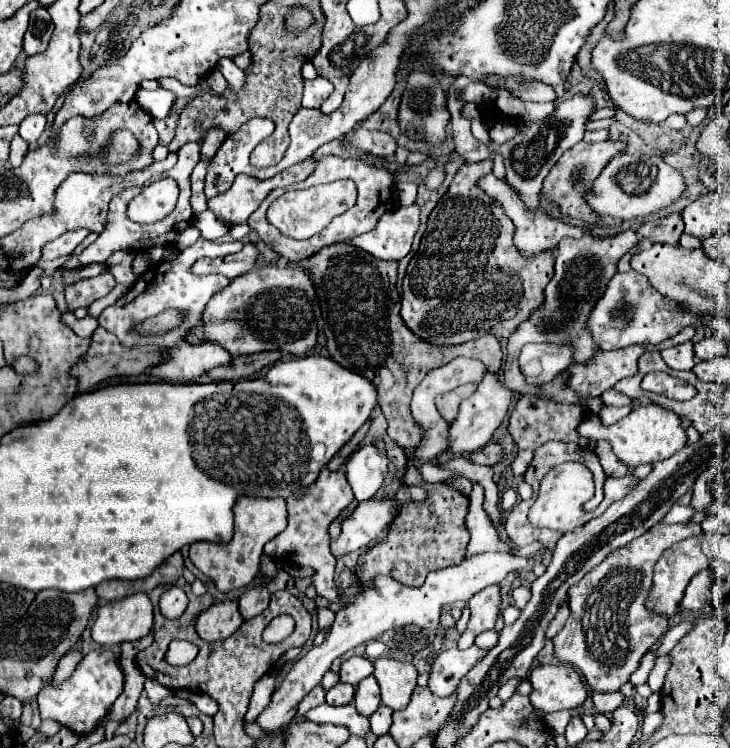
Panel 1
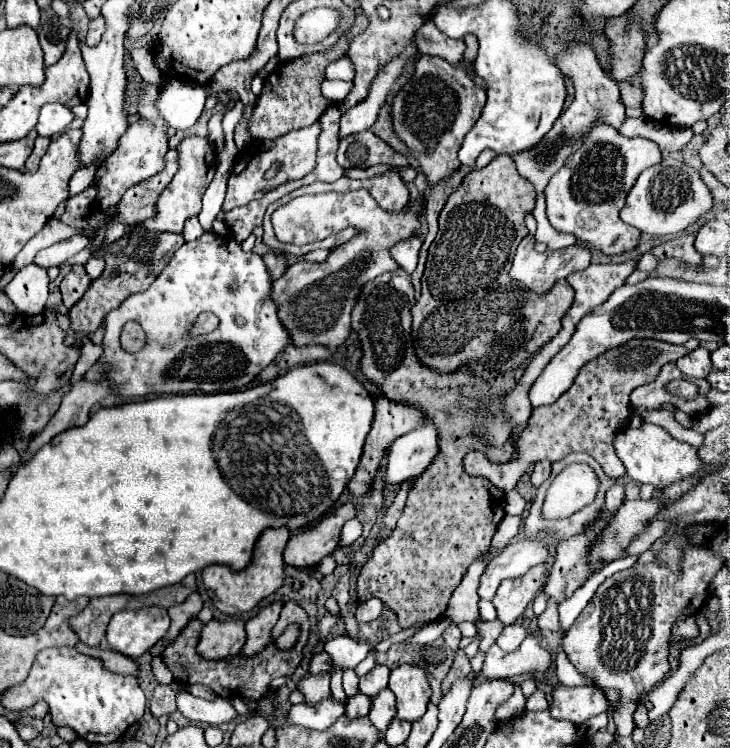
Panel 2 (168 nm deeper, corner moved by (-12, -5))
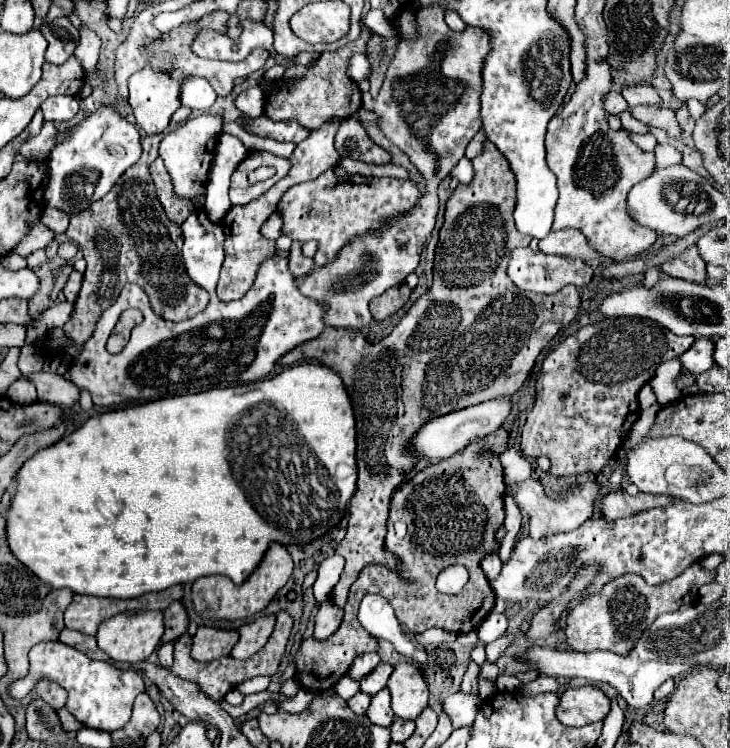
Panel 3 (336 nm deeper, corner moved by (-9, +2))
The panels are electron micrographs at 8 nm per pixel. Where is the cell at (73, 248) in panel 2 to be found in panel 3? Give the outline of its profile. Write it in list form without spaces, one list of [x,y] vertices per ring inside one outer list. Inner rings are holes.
[[[37,221],[33,225],[33,229],[29,231],[29,237],[25,241],[21,241],[21,245],[17,245],[15,253],[19,253],[21,257],[29,257],[31,253],[45,249],[53,239],[55,239],[55,233],[49,227],[45,227],[41,221]]]

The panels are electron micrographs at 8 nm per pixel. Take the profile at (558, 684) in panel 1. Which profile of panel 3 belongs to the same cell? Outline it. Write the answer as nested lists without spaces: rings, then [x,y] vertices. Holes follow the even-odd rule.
[[[593,687],[567,689],[561,693],[555,713],[563,725],[581,727],[593,721],[603,721],[609,713],[609,699],[603,691]]]

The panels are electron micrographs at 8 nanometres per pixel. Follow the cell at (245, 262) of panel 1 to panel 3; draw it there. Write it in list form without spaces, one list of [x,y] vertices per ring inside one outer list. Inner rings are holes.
[[[293,241],[291,251],[289,251],[289,257],[287,257],[287,261],[289,261],[289,271],[293,273],[293,277],[305,277],[305,271],[315,265],[313,259],[303,257],[302,245],[303,243],[299,241]]]

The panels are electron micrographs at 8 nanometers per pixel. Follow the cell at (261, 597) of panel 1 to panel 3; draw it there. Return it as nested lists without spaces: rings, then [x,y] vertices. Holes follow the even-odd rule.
[[[267,613],[257,619],[253,619],[247,625],[239,627],[239,641],[231,651],[231,657],[235,659],[249,659],[253,653],[257,653],[269,639],[275,627],[275,615]]]

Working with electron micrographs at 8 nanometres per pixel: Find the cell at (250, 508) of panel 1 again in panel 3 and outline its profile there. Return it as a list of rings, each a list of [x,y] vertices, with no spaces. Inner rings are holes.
[[[271,543],[269,549],[265,551],[261,563],[257,565],[257,569],[241,585],[235,585],[229,577],[221,577],[221,575],[199,577],[193,583],[195,611],[207,619],[245,619],[245,617],[251,617],[269,605],[269,601],[275,597],[275,593],[289,581],[291,573],[293,573],[293,559],[291,559],[287,547],[281,543]]]

